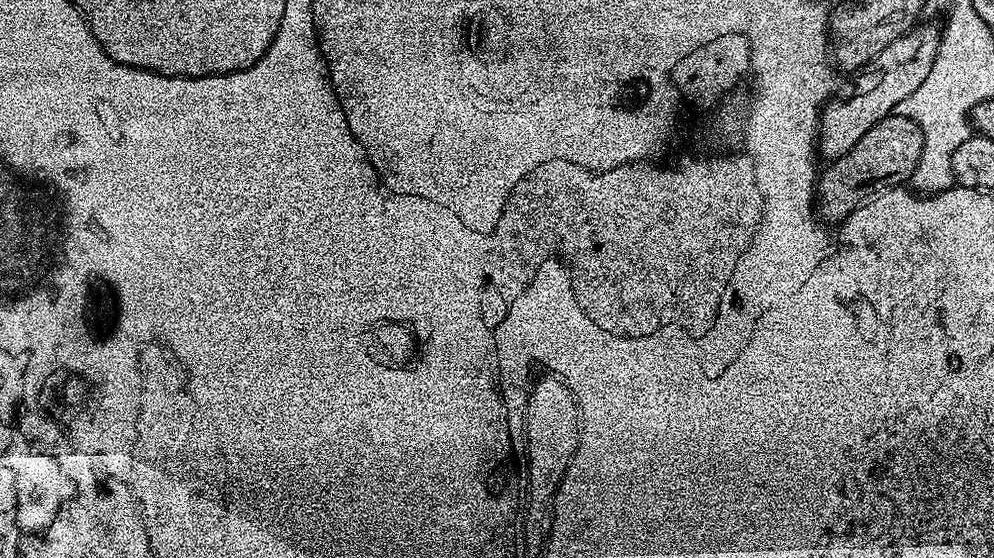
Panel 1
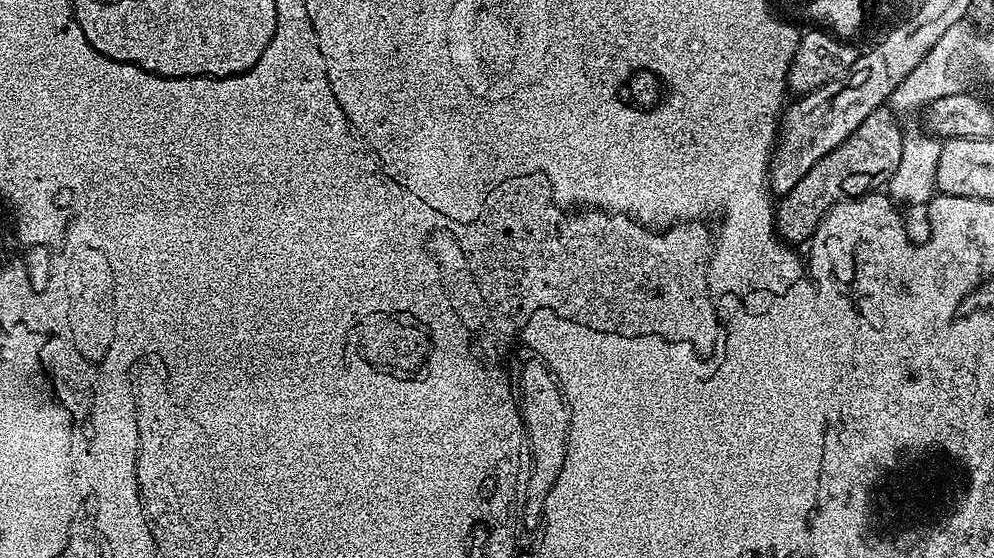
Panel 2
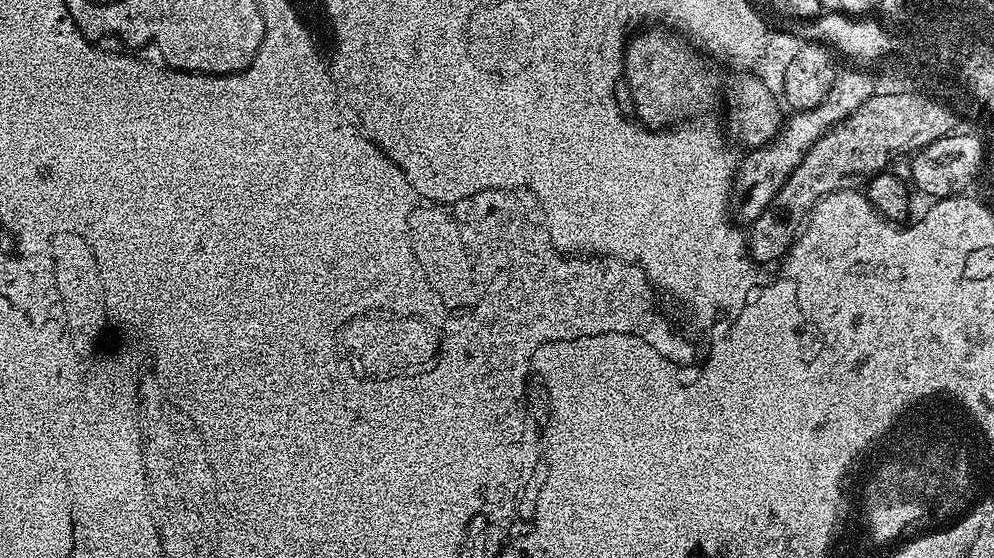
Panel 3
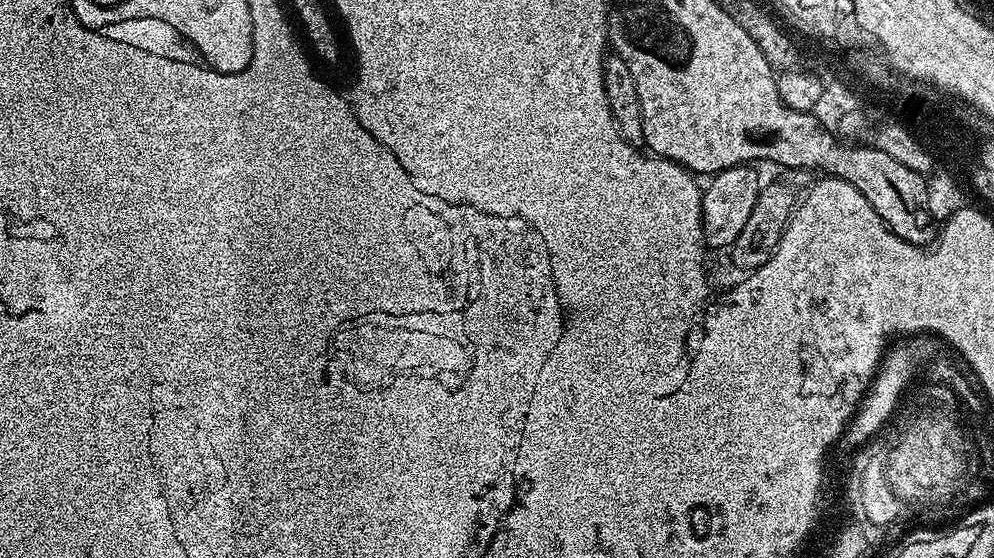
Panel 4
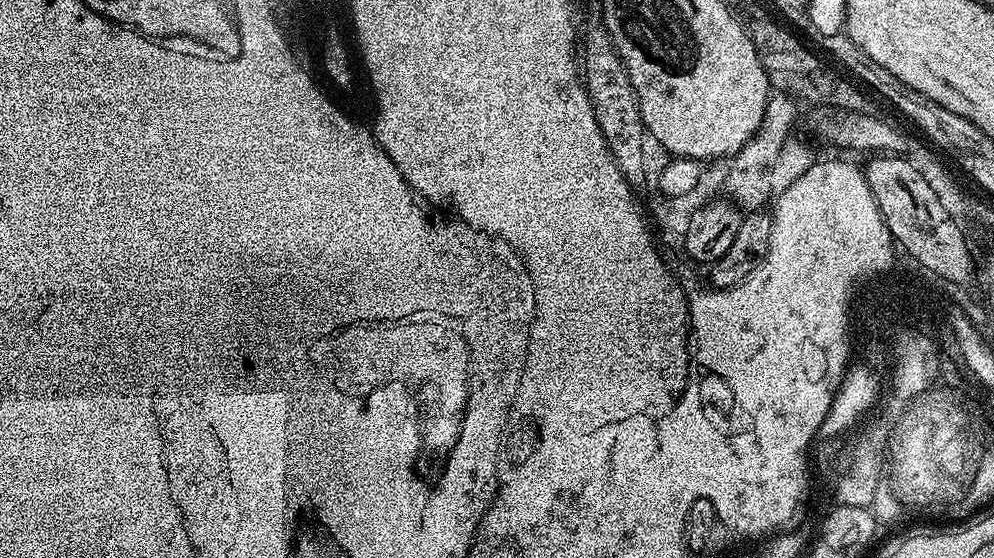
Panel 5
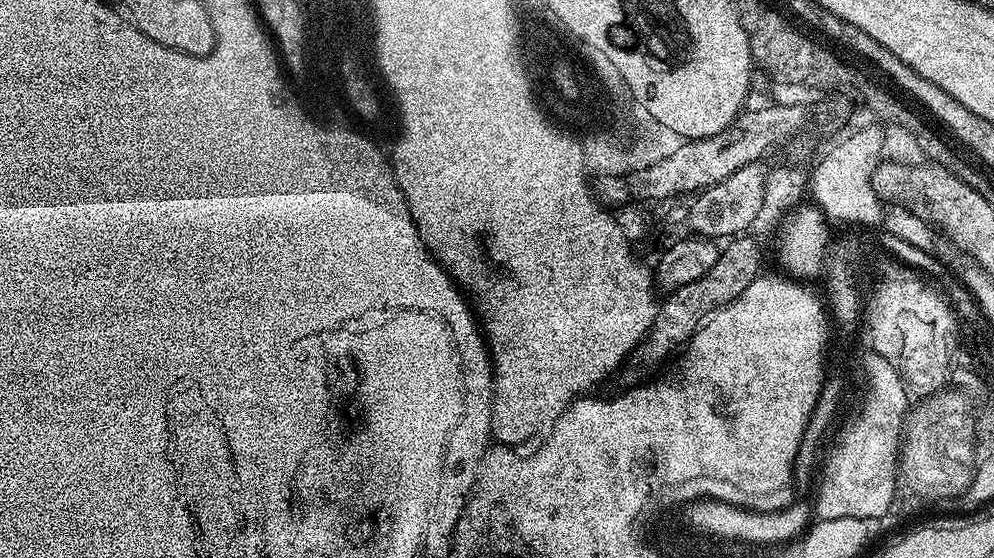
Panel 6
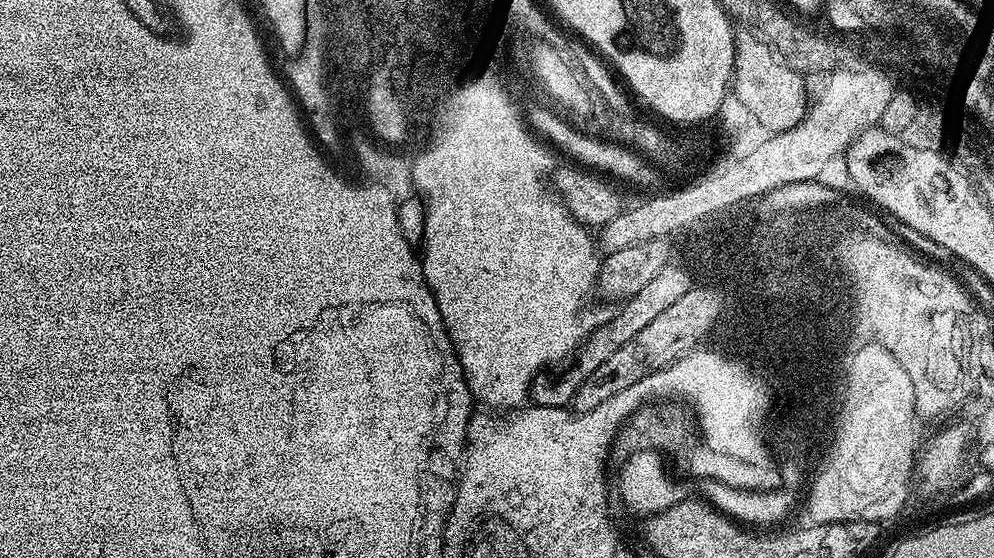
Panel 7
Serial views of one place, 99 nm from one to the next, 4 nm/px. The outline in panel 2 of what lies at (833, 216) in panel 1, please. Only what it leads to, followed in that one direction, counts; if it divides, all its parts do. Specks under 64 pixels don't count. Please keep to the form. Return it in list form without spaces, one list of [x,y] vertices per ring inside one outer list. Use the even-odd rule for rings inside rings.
[[[887,107],[874,110],[874,114],[870,114],[870,118],[866,118],[866,122],[862,122],[862,126],[858,126],[858,130],[854,130],[854,134],[850,134],[842,146],[830,150],[826,158],[814,162],[814,166],[806,170],[802,182],[798,182],[794,190],[779,197],[774,208],[776,235],[785,244],[800,246],[800,243],[803,245],[811,241],[816,227],[835,204],[849,198],[863,197],[887,185],[894,170],[898,170],[906,135],[905,129],[900,129],[900,124],[896,121],[897,113],[888,111]]]

